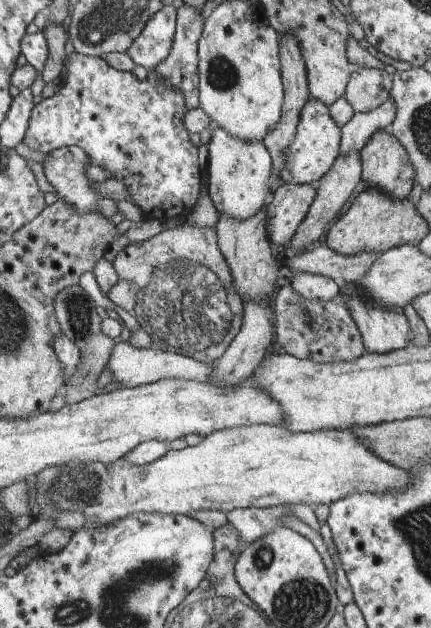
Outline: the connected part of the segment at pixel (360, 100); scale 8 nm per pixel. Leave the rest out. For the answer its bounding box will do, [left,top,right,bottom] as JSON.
[345,68,393,113]

